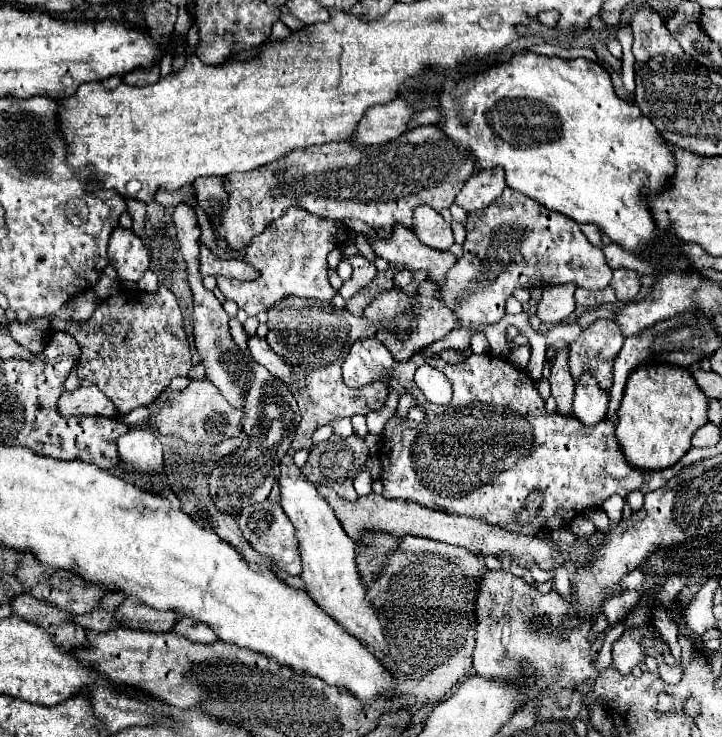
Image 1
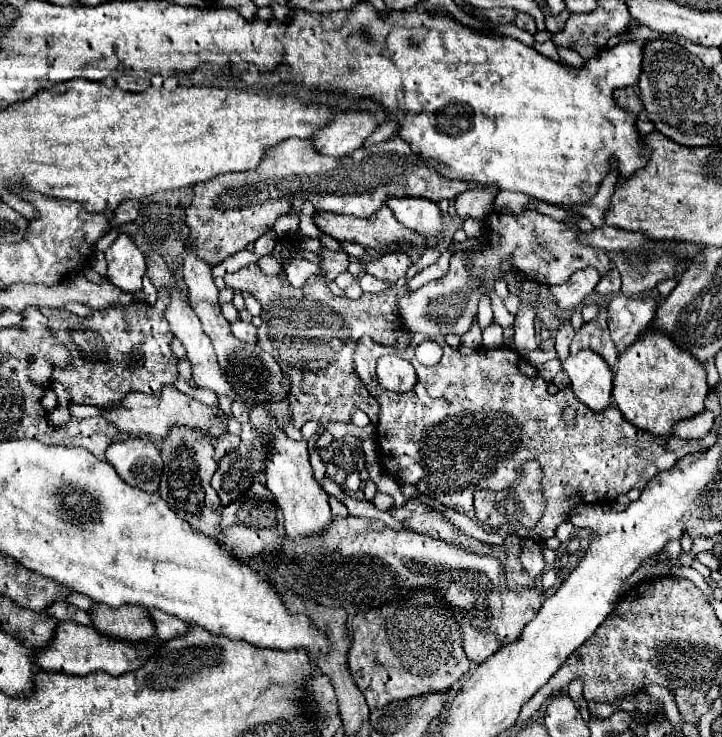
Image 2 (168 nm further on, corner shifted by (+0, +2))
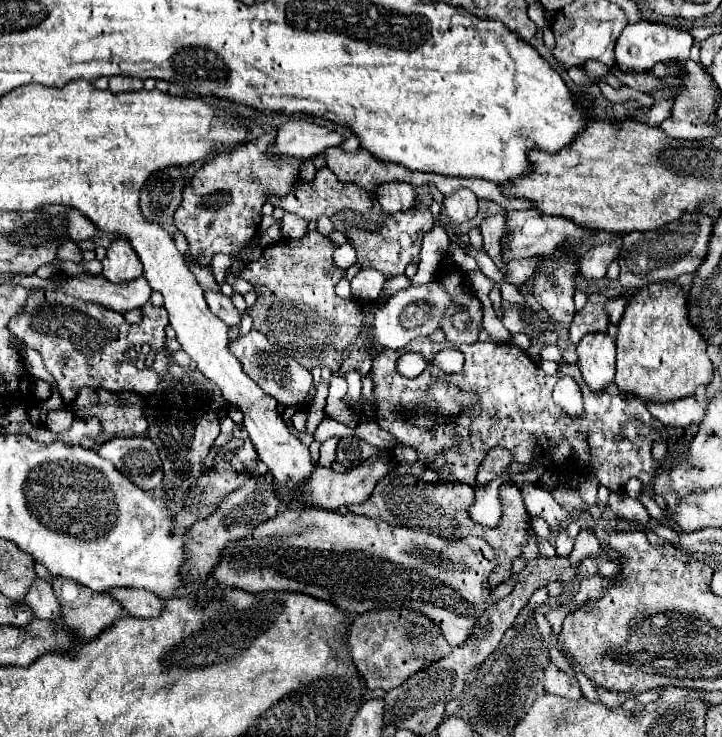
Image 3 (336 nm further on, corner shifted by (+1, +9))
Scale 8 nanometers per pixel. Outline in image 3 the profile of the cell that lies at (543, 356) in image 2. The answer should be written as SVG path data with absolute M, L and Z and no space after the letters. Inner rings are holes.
M594 332L580 340L576 348L580 360L578 366L584 374L586 384L592 390L602 390L614 380L616 368L616 342L608 332Z

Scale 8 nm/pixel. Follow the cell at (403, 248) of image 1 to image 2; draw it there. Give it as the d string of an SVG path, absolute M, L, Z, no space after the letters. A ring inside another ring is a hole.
M381 207L371 219L359 219L359 217L353 217L353 215L335 215L335 213L323 213L323 211L319 211L315 215L315 223L317 223L317 227L321 231L325 231L327 235L331 235L333 239L337 239L337 241L349 241L349 243L359 243L365 249L385 251L385 249L395 247L395 243L399 243L399 241L405 241L411 247L421 247L421 237L417 233L409 231L407 227L403 227L395 219L393 211L389 211L389 207Z

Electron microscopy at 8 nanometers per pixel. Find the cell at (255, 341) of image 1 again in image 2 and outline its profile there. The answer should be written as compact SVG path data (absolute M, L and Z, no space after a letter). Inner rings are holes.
M243 321L231 323L231 331L243 343L257 343L257 327L253 323L243 323Z

